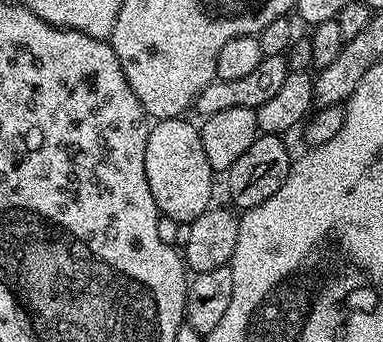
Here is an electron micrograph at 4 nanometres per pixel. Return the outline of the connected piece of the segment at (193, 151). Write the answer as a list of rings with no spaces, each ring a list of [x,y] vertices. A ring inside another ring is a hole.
[[[180,117],[152,122],[149,141],[145,145],[145,177],[149,181],[149,193],[153,193],[153,201],[157,201],[159,214],[173,217],[173,221],[180,225],[189,225],[201,217],[201,213],[212,206],[211,194],[215,191],[216,176],[209,165],[209,157],[205,157],[199,127],[189,120]]]

